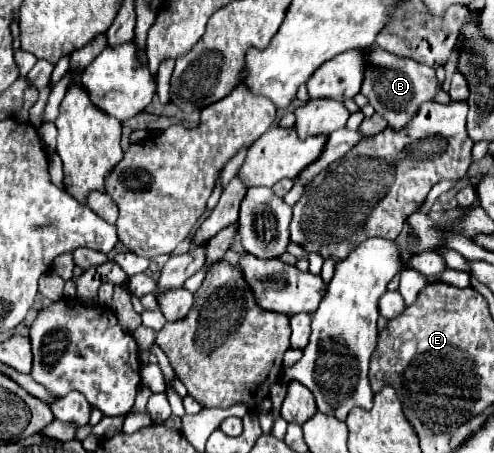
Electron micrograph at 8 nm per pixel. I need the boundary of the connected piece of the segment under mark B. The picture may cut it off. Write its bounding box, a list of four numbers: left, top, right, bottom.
[360,43,450,131]

